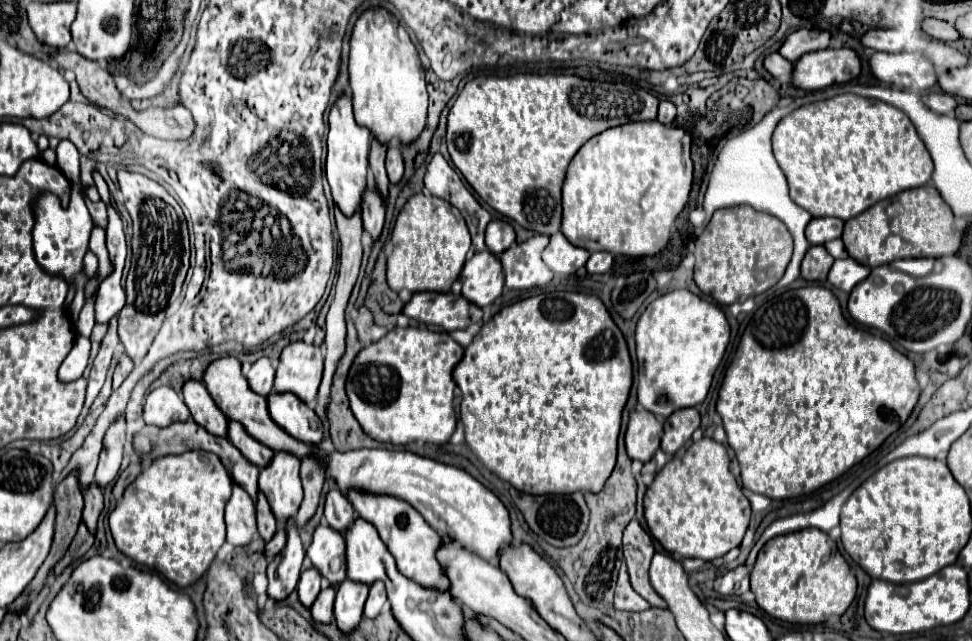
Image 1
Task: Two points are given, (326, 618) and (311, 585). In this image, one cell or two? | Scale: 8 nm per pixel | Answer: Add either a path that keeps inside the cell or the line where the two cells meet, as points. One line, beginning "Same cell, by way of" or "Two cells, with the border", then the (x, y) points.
Two cells, with the border (310, 609), (313, 607), (313, 604), (317, 601), (317, 596), (320, 596), (324, 584)

